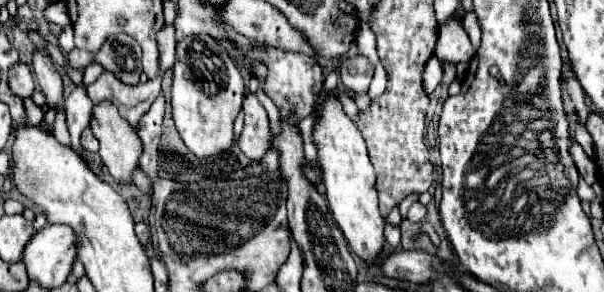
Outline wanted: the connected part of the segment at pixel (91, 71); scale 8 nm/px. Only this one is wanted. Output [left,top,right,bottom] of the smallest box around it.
[83,62,104,85]

